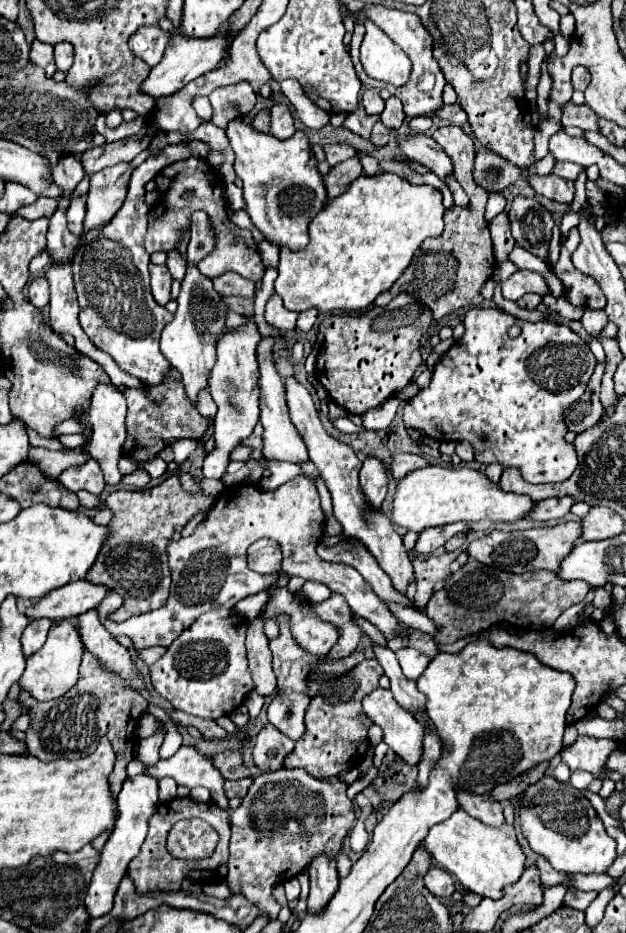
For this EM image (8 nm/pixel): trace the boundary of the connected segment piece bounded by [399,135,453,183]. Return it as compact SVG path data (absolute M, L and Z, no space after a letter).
M409 135L401 141L403 153L421 165L425 165L431 173L435 173L443 183L447 177L453 175L453 161L443 153L439 143L427 135Z

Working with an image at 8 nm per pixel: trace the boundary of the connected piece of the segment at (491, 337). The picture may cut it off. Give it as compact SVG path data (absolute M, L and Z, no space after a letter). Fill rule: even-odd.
M497 307L469 309L463 325L465 335L441 357L429 387L421 389L405 403L405 427L415 427L437 441L469 441L475 449L475 461L485 465L501 463L503 467L517 467L529 483L567 481L577 467L577 453L573 443L565 441L565 411L585 393L597 363L595 355L589 351L587 343L565 325L547 321L531 323ZM511 325L521 327L521 335L517 339L507 335Z

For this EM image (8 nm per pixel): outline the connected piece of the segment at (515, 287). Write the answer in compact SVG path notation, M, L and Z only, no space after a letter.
M521 269L517 273L513 273L505 283L503 283L503 297L509 301L517 301L519 297L527 295L527 293L537 293L537 295L547 295L549 287L545 283L545 279L539 273Z

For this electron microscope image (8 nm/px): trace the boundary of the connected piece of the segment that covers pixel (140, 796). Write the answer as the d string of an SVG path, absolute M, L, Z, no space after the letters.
M141 773L141 775L125 779L125 783L123 783L123 787L117 795L119 819L115 823L115 829L113 829L111 837L107 839L107 843L101 851L101 861L99 861L95 873L93 873L93 879L89 883L87 897L85 897L85 905L87 905L87 911L89 911L91 917L101 917L101 915L107 915L111 911L115 891L117 891L121 879L127 873L127 865L141 851L141 845L147 837L149 819L151 819L157 803L159 803L159 793L157 793L157 779L155 777L151 777L147 773Z

